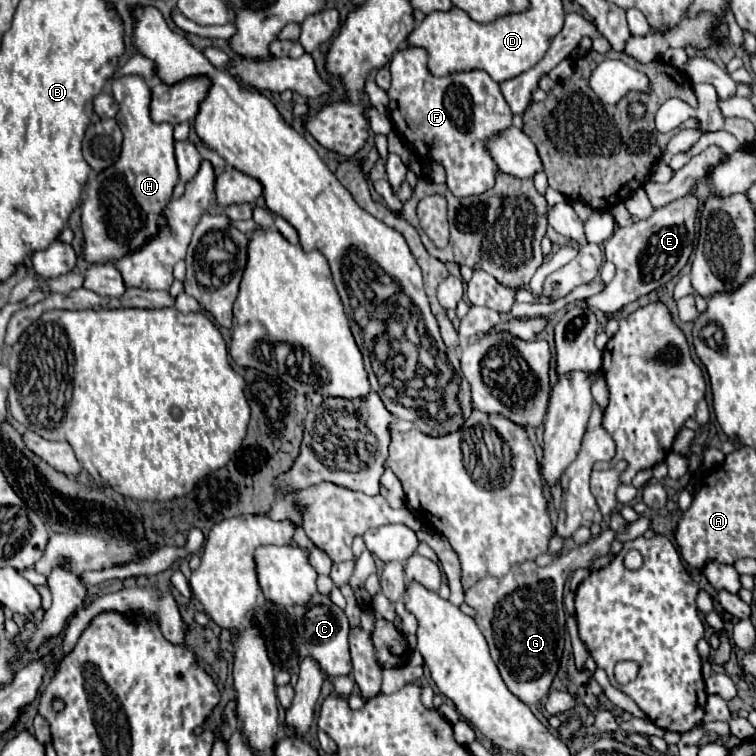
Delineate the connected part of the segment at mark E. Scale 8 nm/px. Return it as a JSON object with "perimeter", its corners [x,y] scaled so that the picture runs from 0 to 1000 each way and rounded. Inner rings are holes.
{"perimeter":[[[906,259],[877,275],[866,275],[858,288],[845,291],[832,302],[816,299],[813,310],[800,320],[800,339],[816,352],[816,362],[811,373],[803,376],[792,389],[779,392],[774,397],[774,405],[784,413],[811,418],[824,405],[845,397],[848,392],[856,392],[858,386],[874,381],[890,365],[896,365],[917,333],[922,275],[922,262]]]}

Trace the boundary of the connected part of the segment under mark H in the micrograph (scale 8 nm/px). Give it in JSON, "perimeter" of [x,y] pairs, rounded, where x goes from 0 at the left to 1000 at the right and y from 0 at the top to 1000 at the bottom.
{"perimeter":[[[163,101],[147,108],[147,122],[152,132],[157,135],[157,148],[155,148],[155,164],[163,175],[163,193],[157,212],[152,222],[139,222],[128,228],[123,238],[115,241],[112,251],[112,265],[107,267],[107,302],[110,302],[110,339],[118,349],[139,349],[139,347],[152,347],[173,333],[181,333],[189,328],[189,323],[200,320],[216,299],[221,299],[221,288],[216,286],[216,278],[221,270],[229,265],[229,249],[237,241],[237,228],[234,228],[234,214],[231,214],[231,201],[229,201],[229,167],[208,167],[197,156],[197,132],[200,122],[192,111],[189,103],[184,101]]]}

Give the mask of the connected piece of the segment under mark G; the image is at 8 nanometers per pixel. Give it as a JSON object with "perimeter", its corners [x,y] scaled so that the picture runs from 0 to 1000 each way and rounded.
{"perimeter":[[[800,701],[795,704],[790,712],[779,714],[771,722],[761,722],[758,728],[747,730],[745,735],[739,735],[737,741],[731,741],[726,749],[710,749],[708,743],[692,743],[692,746],[681,746],[668,762],[655,765],[655,762],[644,762],[634,770],[628,770],[618,783],[615,783],[615,796],[631,807],[631,828],[639,836],[647,857],[649,857],[649,868],[663,889],[665,902],[671,905],[671,910],[694,931],[708,934],[726,913],[737,886],[739,886],[739,876],[742,876],[742,865],[745,865],[745,841],[747,841],[747,810],[745,810],[745,772],[750,767],[750,762],[761,754],[761,751],[779,751],[784,741],[800,735],[806,730],[806,720],[811,717],[813,704],[811,701]]]}

